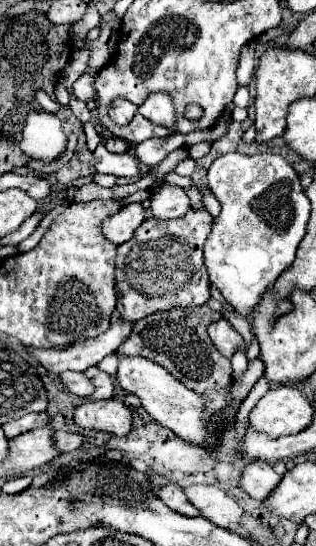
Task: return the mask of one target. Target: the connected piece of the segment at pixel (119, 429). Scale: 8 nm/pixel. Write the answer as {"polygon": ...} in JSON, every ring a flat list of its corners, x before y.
{"polygon":[[117,398,109,400,89,400,75,408,73,420,81,428,105,430,117,436,125,436,131,430,131,408]]}

